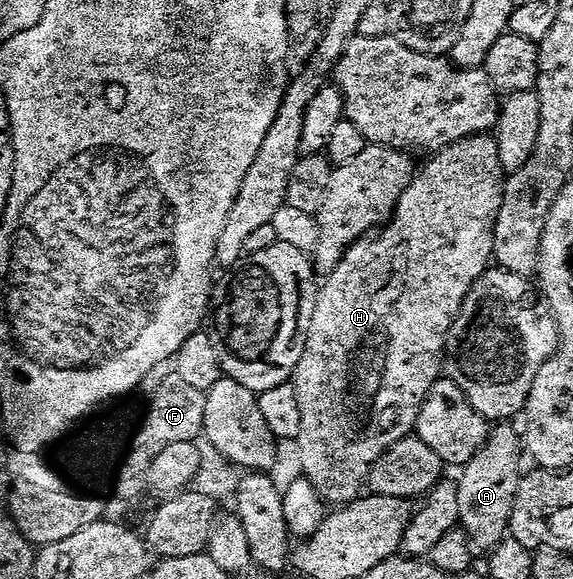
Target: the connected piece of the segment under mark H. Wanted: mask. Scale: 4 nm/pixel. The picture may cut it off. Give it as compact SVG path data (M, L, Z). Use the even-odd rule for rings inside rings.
M493 134L465 135L462 139L454 140L453 143L439 146L434 153L435 155L423 167L421 164L417 168L414 178L410 180L410 184L402 190L400 197L394 202L394 209L391 211L389 219L381 224L380 230L377 233L367 233L361 239L355 239L340 257L338 264L332 270L325 272L323 279L326 280L320 283L313 296L313 298L315 297L314 304L311 307L309 304L308 307L300 361L292 376L292 382L296 389L296 401L300 401L300 429L296 446L298 446L298 463L302 466L301 474L308 481L312 481L318 494L330 505L349 503L351 499L355 498L360 491L358 486L363 486L366 472L374 463L375 457L385 451L387 447L391 447L395 440L403 439L405 435L413 432L414 422L420 413L420 405L424 401L428 389L435 379L439 378L444 367L442 346L447 346L448 343L450 320L458 312L462 298L468 293L472 281L476 281L476 277L486 270L494 254L494 226L496 225L496 213L500 209L502 200L504 172L500 165Z

